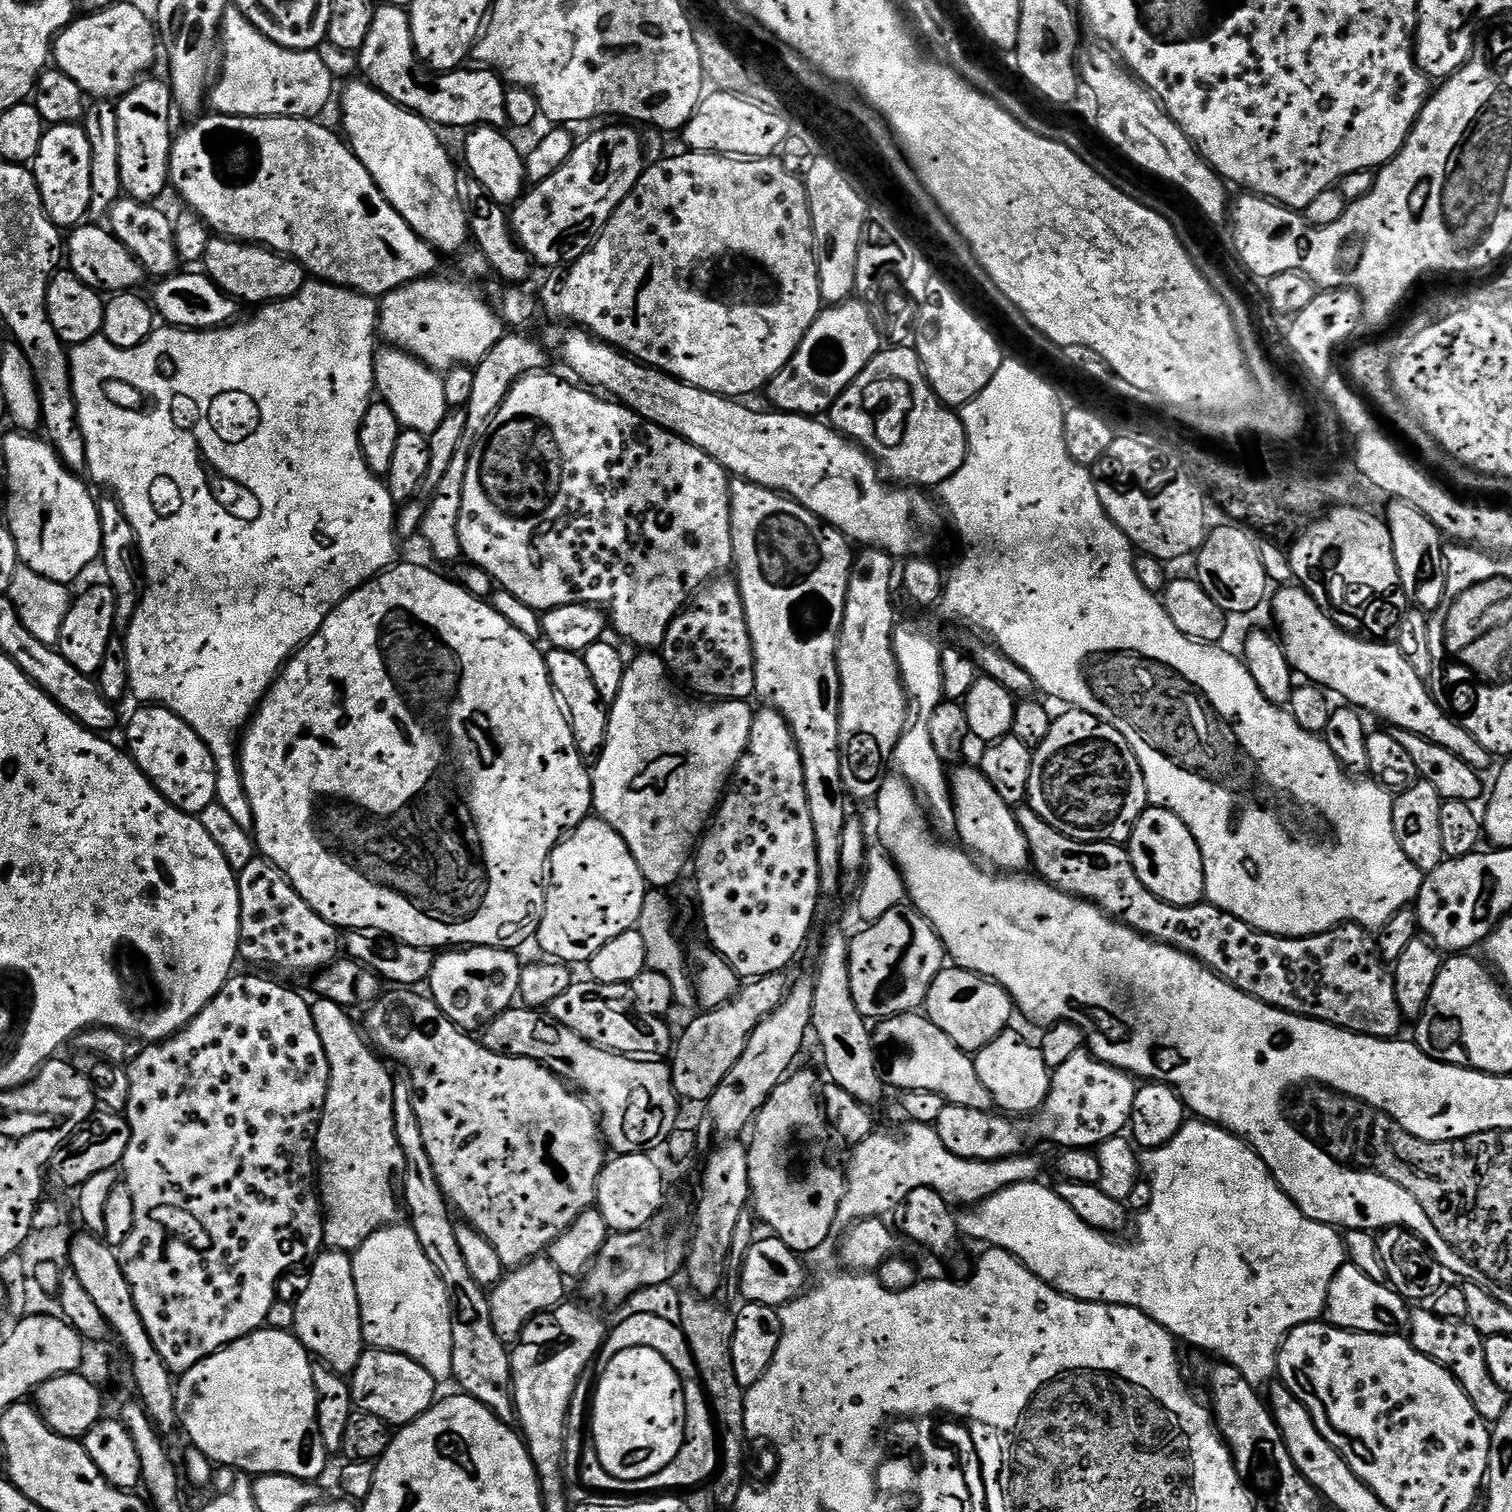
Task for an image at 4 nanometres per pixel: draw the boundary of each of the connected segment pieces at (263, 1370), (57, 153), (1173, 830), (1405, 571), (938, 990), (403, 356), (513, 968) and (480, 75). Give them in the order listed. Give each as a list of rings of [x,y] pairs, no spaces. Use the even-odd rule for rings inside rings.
[[[267,1326],[258,1332],[251,1332],[246,1338],[218,1349],[214,1354],[210,1354],[210,1358],[198,1362],[189,1372],[185,1372],[179,1377],[176,1386],[176,1414],[179,1427],[182,1432],[184,1428],[185,1434],[192,1439],[191,1447],[197,1448],[206,1459],[212,1461],[213,1465],[220,1467],[221,1464],[224,1468],[237,1468],[240,1471],[237,1473],[247,1474],[252,1478],[266,1474],[282,1474],[309,1482],[319,1481],[321,1479],[319,1476],[323,1474],[324,1467],[330,1460],[330,1454],[326,1450],[326,1446],[322,1442],[322,1434],[318,1430],[318,1398],[314,1390],[313,1367],[313,1357],[300,1345],[300,1341],[292,1332],[279,1332]]]
[[[53,124],[30,165],[42,194],[46,214],[57,228],[71,230],[88,216],[90,206],[90,138],[80,124]]]
[[[1145,808],[1126,847],[1138,878],[1142,878],[1142,886],[1162,898],[1162,902],[1170,902],[1174,906],[1190,906],[1205,899],[1202,850],[1198,850],[1194,834],[1186,830],[1186,822],[1182,822],[1178,814],[1168,808]]]
[[[1389,499],[1387,503],[1386,523],[1394,546],[1394,562],[1398,566],[1400,588],[1412,599],[1411,603],[1415,607],[1425,614],[1431,614],[1444,601],[1446,594],[1445,537],[1438,526],[1434,526],[1434,522],[1430,522],[1430,518],[1418,510],[1418,506],[1405,500]]]
[[[946,966],[930,982],[930,990],[924,999],[923,1011],[928,1020],[950,1038],[962,1051],[975,1054],[982,1051],[998,1034],[1002,1034],[1014,1017],[1014,1005],[1010,994],[1001,984],[987,980],[977,972],[965,968]]]
[[[385,347],[385,352],[376,360],[376,376],[384,387],[383,403],[394,410],[394,418],[398,418],[401,429],[409,432],[420,432],[430,437],[438,426],[442,426],[442,418],[450,411],[446,402],[444,376],[434,368],[427,368],[421,360],[416,360],[408,352],[399,348]]]
[[[465,947],[437,955],[426,981],[427,991],[443,1012],[461,1030],[480,1030],[498,1014],[513,1007],[520,990],[522,960],[506,948]],[[429,988],[429,989],[428,989]],[[476,1028],[476,1029],[472,1029]]]
[[[387,2],[381,3],[374,14],[374,22],[370,22],[370,30],[366,34],[366,42],[362,42],[358,53],[360,59],[360,72],[363,79],[376,88],[383,96],[390,98],[408,112],[418,114],[427,124],[435,126],[437,129],[444,128],[498,128],[501,130],[509,127],[506,118],[506,85],[497,73],[491,68],[475,66],[461,66],[454,72],[433,72],[424,70],[421,76],[416,76],[418,69],[418,57],[416,48],[412,44],[412,18],[408,8],[390,6]]]

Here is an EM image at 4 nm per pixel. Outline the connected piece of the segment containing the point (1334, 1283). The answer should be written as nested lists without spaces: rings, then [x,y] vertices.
[[[1345,1262],[1330,1282],[1326,1320],[1335,1328],[1344,1328],[1348,1332],[1398,1336],[1409,1331],[1410,1304],[1388,1284],[1379,1284],[1374,1282],[1374,1278],[1366,1278],[1358,1266]]]

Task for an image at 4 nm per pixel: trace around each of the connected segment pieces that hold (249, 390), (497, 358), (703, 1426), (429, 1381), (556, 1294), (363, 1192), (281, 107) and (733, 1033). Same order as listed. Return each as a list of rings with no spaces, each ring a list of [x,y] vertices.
[[[313,279],[306,282],[302,286],[302,290],[298,290],[298,294],[294,294],[285,300],[274,300],[271,304],[265,304],[259,309],[260,312],[253,320],[248,320],[245,324],[241,322],[232,322],[222,328],[209,328],[207,330],[193,330],[190,328],[174,328],[171,326],[160,326],[153,331],[147,340],[143,340],[138,346],[133,348],[119,348],[114,346],[103,338],[97,338],[90,342],[82,342],[81,344],[71,345],[68,353],[68,365],[72,371],[72,393],[76,399],[78,406],[78,422],[82,426],[82,434],[86,438],[86,454],[88,455],[87,475],[93,476],[100,484],[105,484],[107,491],[111,493],[117,500],[125,512],[126,518],[133,527],[133,532],[138,538],[138,560],[144,563],[144,574],[142,570],[143,588],[142,595],[137,606],[136,613],[133,616],[131,624],[126,633],[126,645],[129,662],[129,680],[128,687],[131,695],[136,695],[140,699],[139,703],[144,706],[159,706],[170,710],[174,714],[178,714],[178,718],[182,718],[182,722],[186,722],[186,726],[190,726],[190,730],[194,730],[194,734],[198,734],[198,738],[202,738],[202,742],[206,742],[206,746],[210,750],[210,754],[216,763],[216,802],[220,803],[225,810],[230,813],[231,817],[238,822],[238,826],[244,829],[251,829],[252,811],[250,810],[250,798],[244,789],[242,782],[242,774],[240,773],[240,758],[238,755],[238,745],[242,739],[242,733],[248,727],[256,709],[260,707],[264,700],[264,695],[272,689],[272,684],[276,677],[280,674],[280,669],[287,664],[295,652],[310,638],[314,638],[314,634],[318,634],[318,630],[322,626],[322,622],[326,622],[326,618],[333,612],[341,602],[354,590],[361,588],[367,580],[373,580],[375,576],[379,576],[381,572],[387,572],[393,567],[396,556],[396,543],[398,537],[396,534],[396,513],[398,505],[393,500],[387,483],[381,477],[376,476],[370,470],[370,466],[366,462],[366,458],[362,454],[362,446],[360,445],[360,427],[362,426],[362,418],[366,418],[366,410],[370,403],[368,397],[368,387],[372,384],[372,339],[378,336],[378,304],[371,296],[364,296],[361,292],[353,292],[350,288],[340,288],[336,284],[326,284],[323,280]]]
[[[506,334],[496,343],[494,350],[490,350],[490,354],[486,354],[486,358],[482,358],[480,363],[475,365],[474,386],[470,393],[470,402],[466,405],[465,441],[475,441],[487,429],[492,415],[502,406],[506,394],[516,381],[521,380],[523,376],[529,376],[531,372],[541,371],[545,367],[545,345],[539,339],[538,341],[531,340],[528,336],[520,335],[524,334]]]
[[[688,1378],[684,1380],[684,1401],[686,1402],[686,1430],[684,1431],[684,1445],[682,1450],[666,1466],[668,1472],[664,1469],[658,1470],[650,1478],[641,1480],[619,1480],[612,1477],[612,1487],[608,1490],[612,1494],[625,1492],[625,1497],[636,1498],[641,1494],[664,1494],[669,1490],[680,1490],[676,1488],[696,1488],[705,1482],[700,1479],[703,1476],[706,1482],[711,1481],[717,1473],[717,1469],[712,1467],[712,1450],[718,1446],[718,1425],[714,1419],[712,1405],[708,1399],[707,1392],[704,1391],[704,1385],[699,1379]]]
[[[381,1348],[364,1351],[358,1366],[350,1374],[350,1383],[353,1405],[359,1411],[374,1414],[374,1418],[382,1418],[382,1422],[390,1426],[403,1426],[414,1422],[419,1416],[426,1414],[426,1410],[430,1410],[438,1399],[438,1393],[436,1393],[438,1382],[432,1377],[430,1370],[414,1362],[414,1358],[406,1358],[406,1354],[387,1352]]]
[[[547,1255],[536,1256],[522,1266],[505,1271],[502,1279],[491,1289],[490,1318],[494,1322],[494,1334],[498,1334],[500,1341],[512,1346],[521,1339],[524,1327],[535,1318],[539,1312],[551,1313],[565,1303],[564,1284],[566,1278],[554,1266],[554,1262]]]
[[[319,998],[311,1001],[312,1017],[314,1018],[314,1030],[318,1030],[318,1038],[322,1038],[322,1050],[326,1050],[326,1058],[330,1066],[330,1078],[328,1079],[328,1093],[324,1109],[320,1112],[320,1123],[316,1129],[316,1158],[318,1161],[318,1191],[322,1201],[324,1213],[324,1248],[333,1252],[353,1253],[380,1228],[387,1228],[389,1224],[397,1219],[396,1211],[401,1211],[402,1181],[406,1170],[406,1158],[402,1154],[402,1146],[398,1146],[398,1138],[394,1134],[394,1106],[392,1105],[392,1090],[394,1081],[388,1073],[388,1068],[383,1064],[385,1061],[378,1055],[377,1049],[370,1043],[367,1035],[351,1020],[349,1009],[343,1008],[333,1000],[322,1000]]]
[[[230,6],[220,23],[220,47],[222,49],[222,63],[218,73],[218,79],[210,89],[210,108],[213,113],[222,116],[298,116],[301,118],[319,117],[319,112],[332,100],[332,68],[319,55],[316,50],[294,50],[286,46],[278,46],[278,42],[270,42],[266,34],[262,34],[249,22],[236,7]]]
[[[784,972],[755,977],[741,987],[733,1000],[717,1008],[701,1011],[699,1013],[701,1016],[694,1017],[685,1026],[681,1036],[679,1033],[674,1044],[674,1051],[670,1056],[670,1067],[672,1069],[672,1085],[681,1101],[700,1100],[700,1102],[706,1102],[712,1097],[714,1090],[718,1090],[722,1078],[726,1078],[726,1074],[730,1074],[730,1066],[734,1066],[734,1062],[738,1062],[738,1058],[742,1058],[742,1050],[746,1050],[746,1042],[750,1038],[750,1034],[754,1034],[758,1022],[762,1022],[764,1016],[769,1016],[784,1001],[784,995],[788,993],[790,987],[790,980],[787,980],[786,977]]]

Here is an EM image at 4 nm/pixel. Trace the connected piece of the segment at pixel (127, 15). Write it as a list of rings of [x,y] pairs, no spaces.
[[[114,2],[109,8],[77,15],[57,34],[51,59],[58,71],[78,82],[85,97],[111,101],[140,83],[147,73],[144,71],[156,60],[156,48],[158,52],[158,29],[153,17],[136,4]]]

